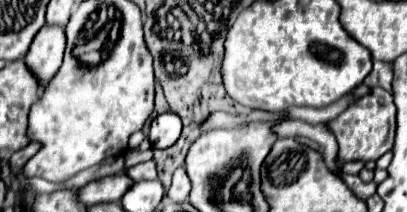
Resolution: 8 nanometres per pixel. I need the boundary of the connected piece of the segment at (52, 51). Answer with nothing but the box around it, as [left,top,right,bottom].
[24,26,64,84]

